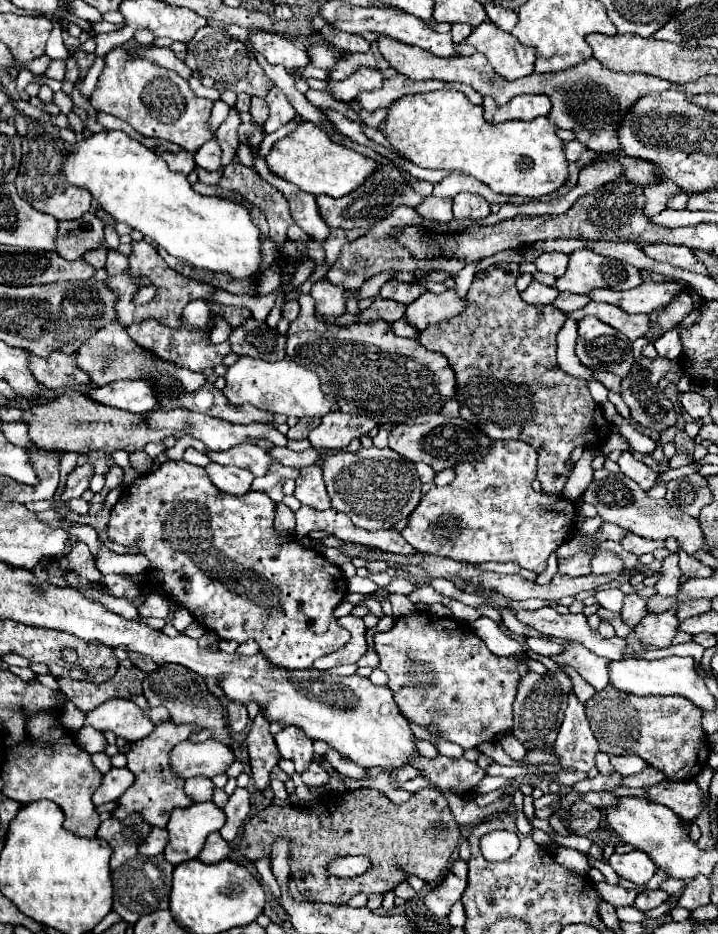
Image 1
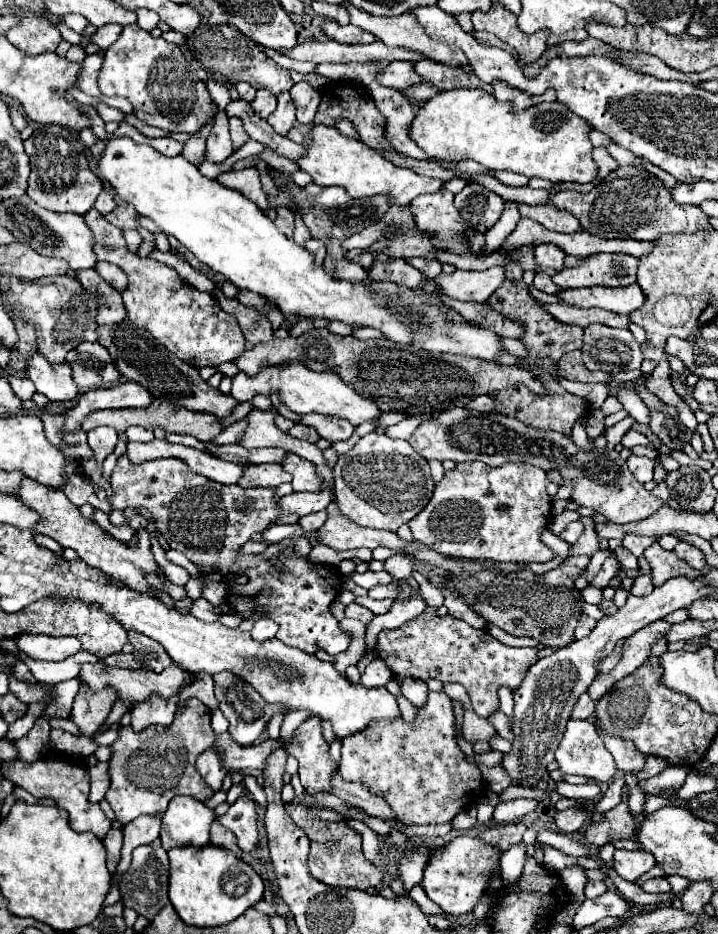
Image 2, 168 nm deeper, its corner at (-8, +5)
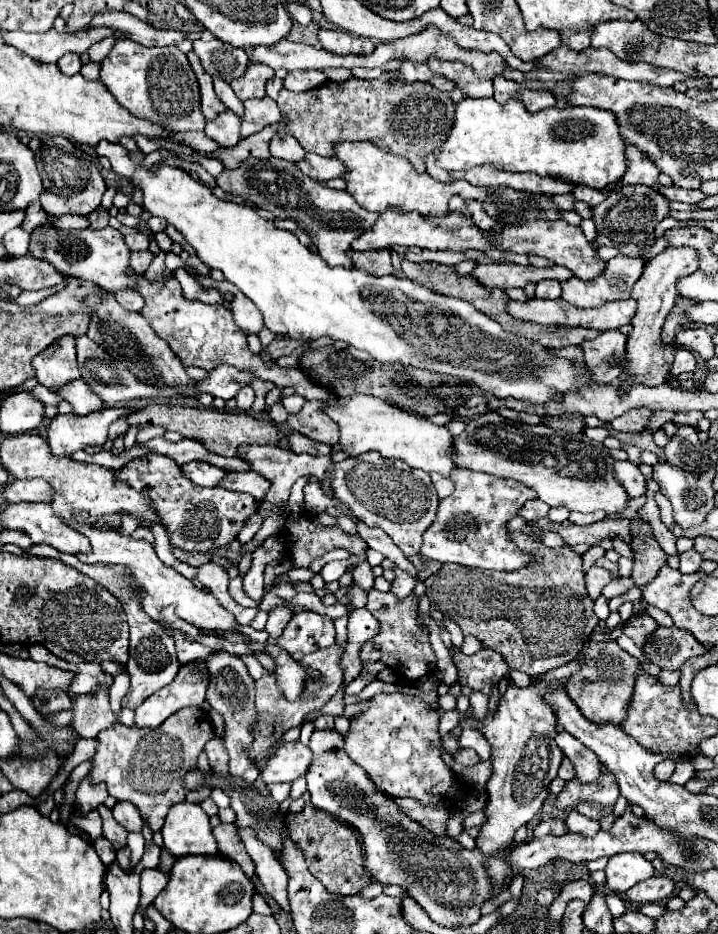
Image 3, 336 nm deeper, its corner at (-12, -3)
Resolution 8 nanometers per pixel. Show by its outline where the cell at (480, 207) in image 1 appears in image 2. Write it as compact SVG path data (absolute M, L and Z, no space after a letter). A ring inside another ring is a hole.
M480 184L464 186L464 190L456 194L454 204L462 212L462 218L472 222L478 230L494 226L504 210L504 200Z

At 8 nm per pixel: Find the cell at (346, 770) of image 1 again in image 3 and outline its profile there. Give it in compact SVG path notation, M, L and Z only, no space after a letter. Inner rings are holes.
M376 694L368 710L356 714L346 736L346 754L358 766L362 766L374 786L390 796L414 798L422 806L454 806L464 804L468 798L468 788L456 778L442 758L442 740L440 740L440 716L442 708L438 704L428 704L416 696L408 694Z

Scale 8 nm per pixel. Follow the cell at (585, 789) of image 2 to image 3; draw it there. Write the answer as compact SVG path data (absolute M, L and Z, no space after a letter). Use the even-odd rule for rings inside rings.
M572 810L572 812L568 814L566 824L568 824L568 830L570 830L570 832L574 832L574 834L586 834L586 836L594 836L594 834L600 830L598 821L588 820L586 816L578 814L576 810Z

